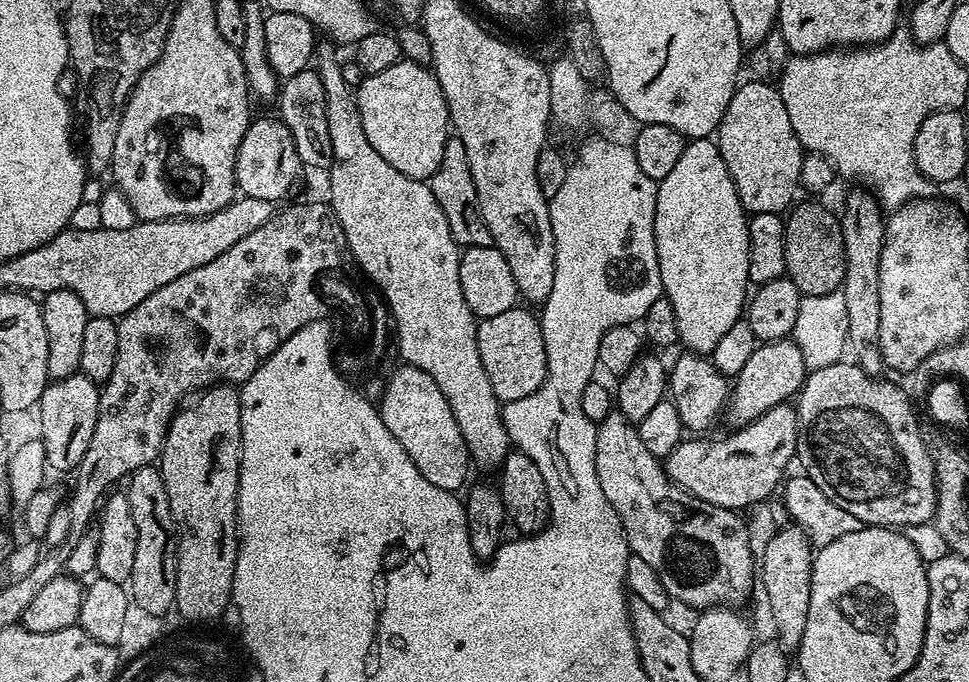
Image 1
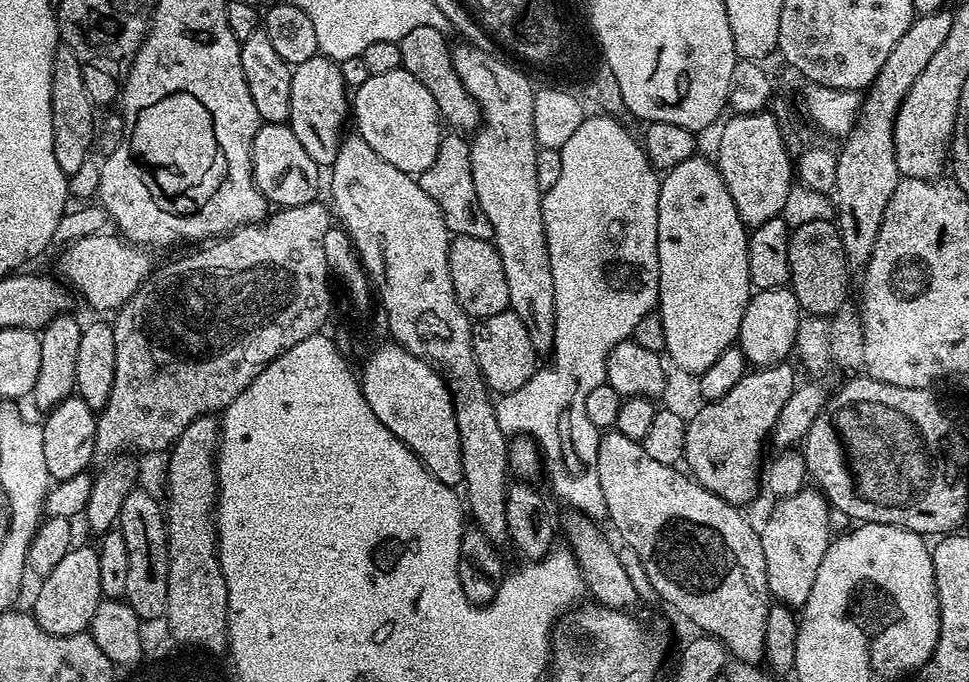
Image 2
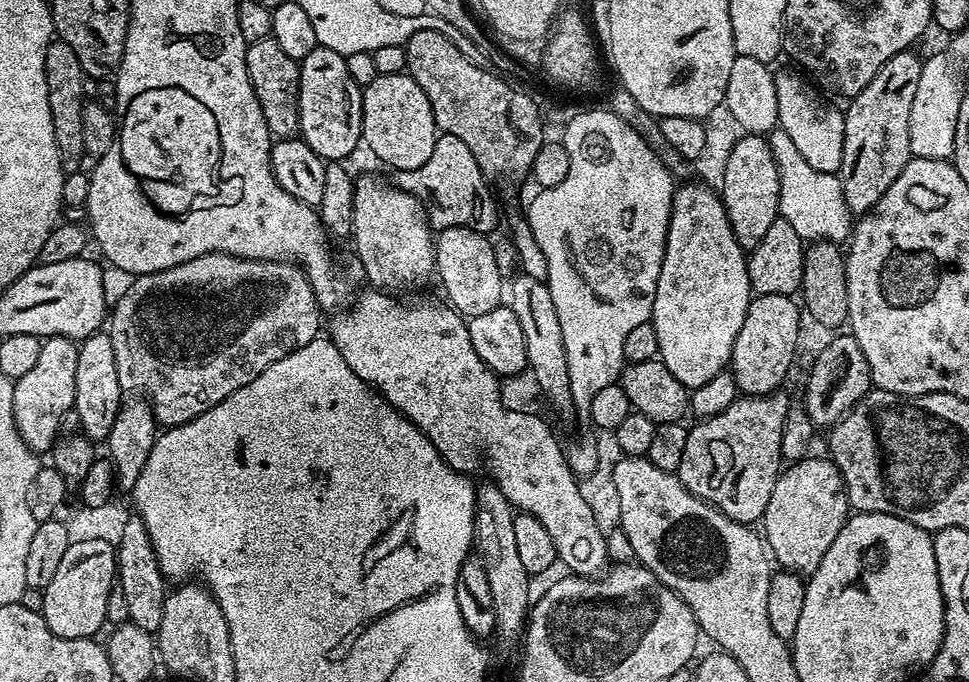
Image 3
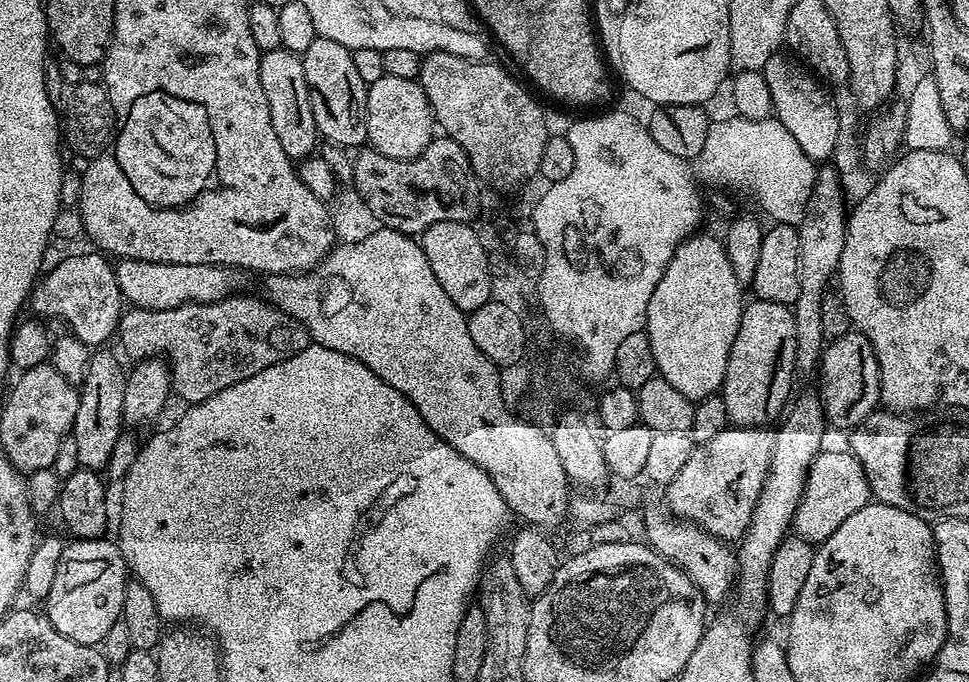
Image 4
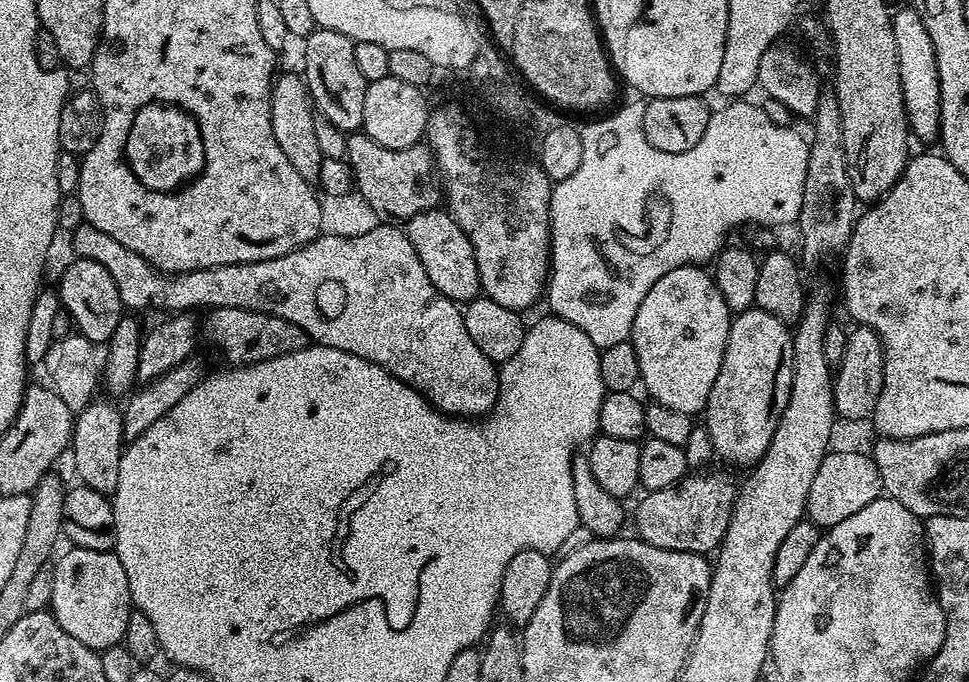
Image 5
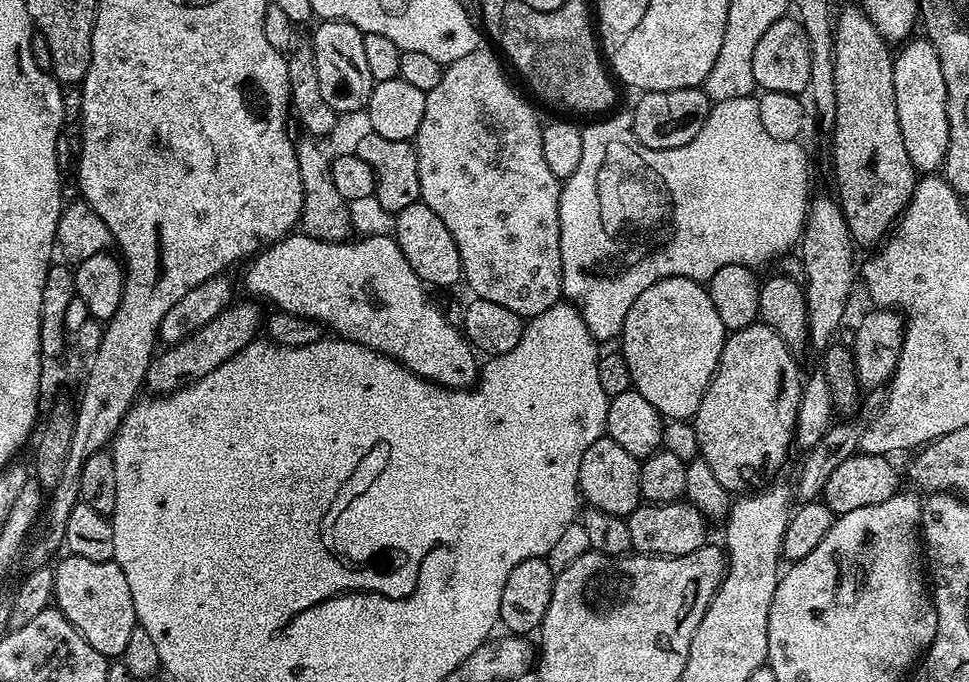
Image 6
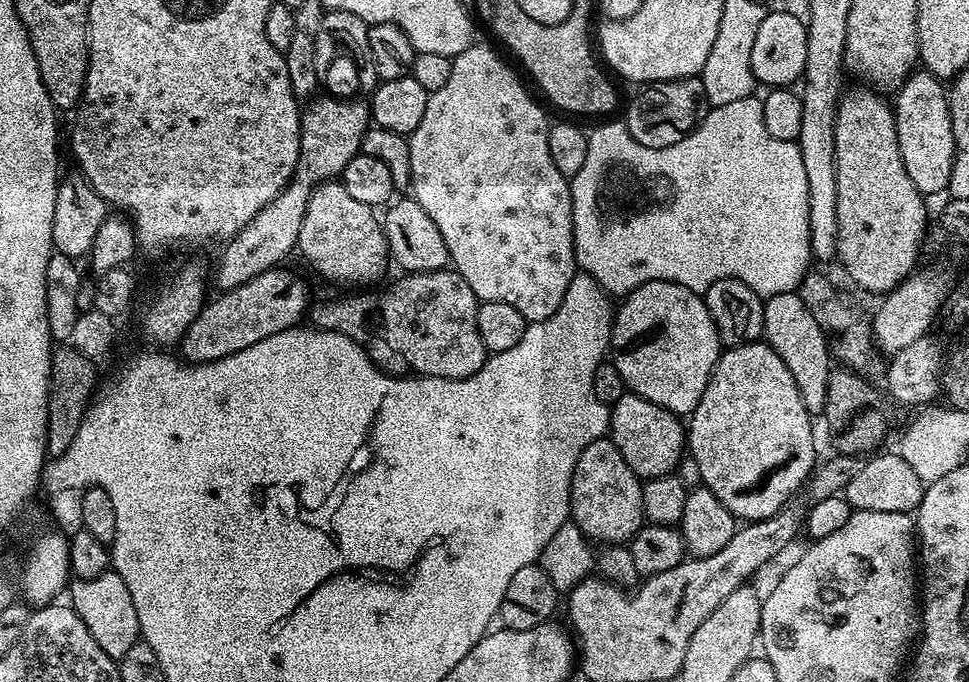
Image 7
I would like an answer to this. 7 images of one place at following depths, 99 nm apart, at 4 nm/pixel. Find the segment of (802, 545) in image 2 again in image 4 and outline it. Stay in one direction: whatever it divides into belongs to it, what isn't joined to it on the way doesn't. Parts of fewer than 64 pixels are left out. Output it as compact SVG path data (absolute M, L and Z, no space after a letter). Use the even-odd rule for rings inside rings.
M822 450L808 467L804 493L792 519L792 528L795 535L813 546L823 544L826 538L830 538L830 534L834 534L834 530L838 530L838 526L842 526L842 522L846 522L846 518L850 518L850 514L862 510L862 506L866 506L873 499L868 479L858 458L851 451L843 451Z

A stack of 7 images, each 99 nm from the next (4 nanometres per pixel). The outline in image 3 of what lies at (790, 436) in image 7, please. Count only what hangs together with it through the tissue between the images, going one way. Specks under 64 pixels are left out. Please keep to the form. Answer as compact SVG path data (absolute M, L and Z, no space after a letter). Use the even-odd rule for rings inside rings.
M782 294L753 295L742 322L742 330L738 330L738 338L734 338L730 361L732 377L743 395L766 396L781 387L780 383L787 378L788 371L796 360L800 316L802 317L801 305L793 297Z

